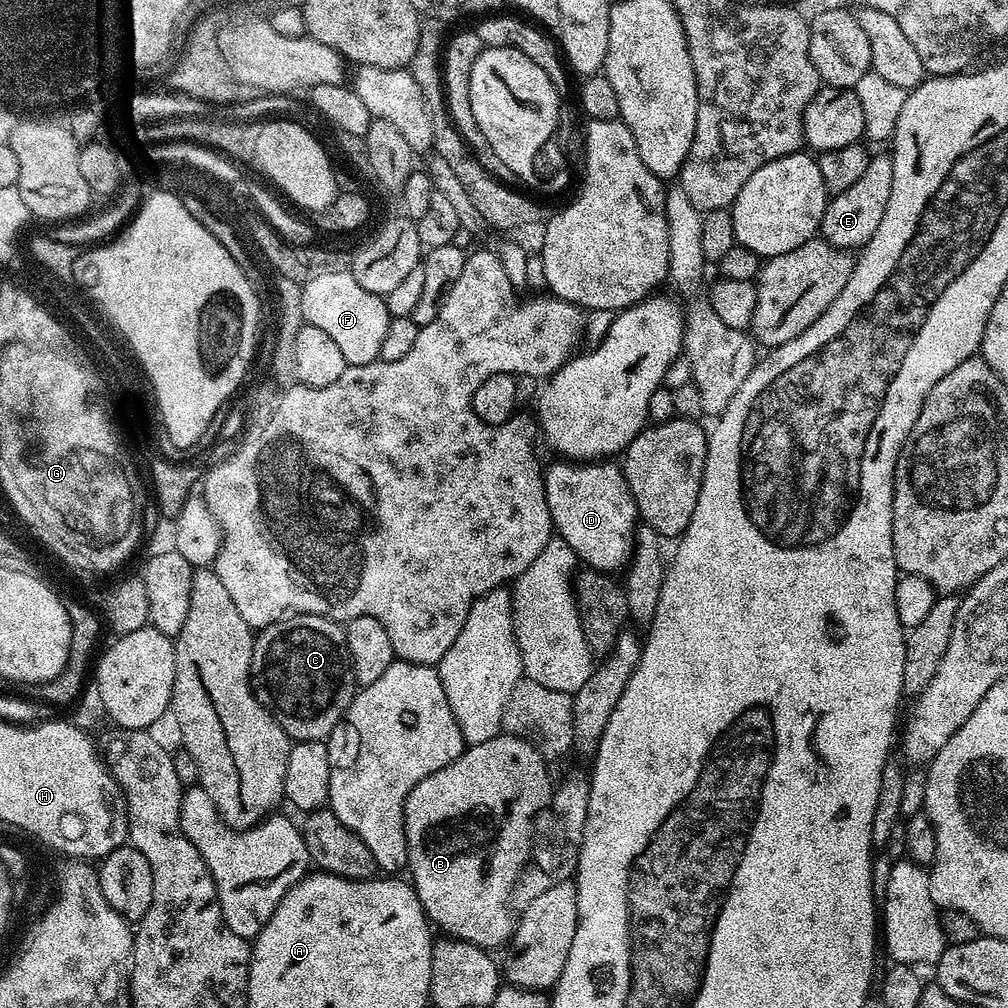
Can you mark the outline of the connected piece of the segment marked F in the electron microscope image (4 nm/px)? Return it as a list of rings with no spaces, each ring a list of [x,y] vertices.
[[[351,271],[319,275],[302,286],[302,314],[305,324],[318,326],[342,349],[348,364],[369,364],[380,359],[386,326],[392,317],[383,296],[374,294],[359,284]]]

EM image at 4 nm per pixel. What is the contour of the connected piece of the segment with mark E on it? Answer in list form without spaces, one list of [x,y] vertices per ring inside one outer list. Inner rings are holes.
[[[872,154],[869,155],[866,171],[862,173],[862,178],[850,186],[850,190],[833,195],[826,206],[826,214],[822,214],[819,235],[828,244],[834,245],[841,250],[859,250],[864,247],[865,242],[878,230],[878,225],[882,223],[882,214],[886,214],[886,205],[890,203],[890,190],[894,187],[894,162],[891,155]]]

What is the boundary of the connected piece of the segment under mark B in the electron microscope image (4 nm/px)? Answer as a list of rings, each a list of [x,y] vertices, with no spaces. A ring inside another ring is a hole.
[[[501,734],[490,738],[490,742],[467,745],[464,753],[458,758],[454,758],[454,762],[442,766],[442,770],[434,770],[434,774],[430,774],[430,778],[422,778],[422,782],[418,782],[418,786],[414,786],[414,790],[410,790],[410,794],[404,803],[404,833],[408,843],[408,867],[406,872],[410,877],[412,888],[422,902],[424,912],[428,916],[429,921],[437,929],[440,927],[444,931],[441,933],[445,937],[468,942],[485,950],[500,948],[503,944],[505,947],[511,941],[514,931],[514,912],[510,907],[512,891],[516,885],[516,879],[520,877],[521,872],[524,871],[526,865],[531,861],[528,859],[534,856],[532,820],[536,817],[538,810],[542,810],[547,806],[548,800],[554,791],[554,780],[548,777],[547,767],[549,768],[549,765],[545,761],[544,755],[529,740],[523,740],[521,736]]]

